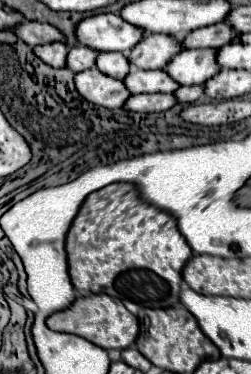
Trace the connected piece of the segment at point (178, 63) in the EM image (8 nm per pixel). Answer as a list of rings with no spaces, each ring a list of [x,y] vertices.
[[[182,50],[168,66],[164,66],[164,72],[180,86],[204,84],[218,70],[216,50]]]

